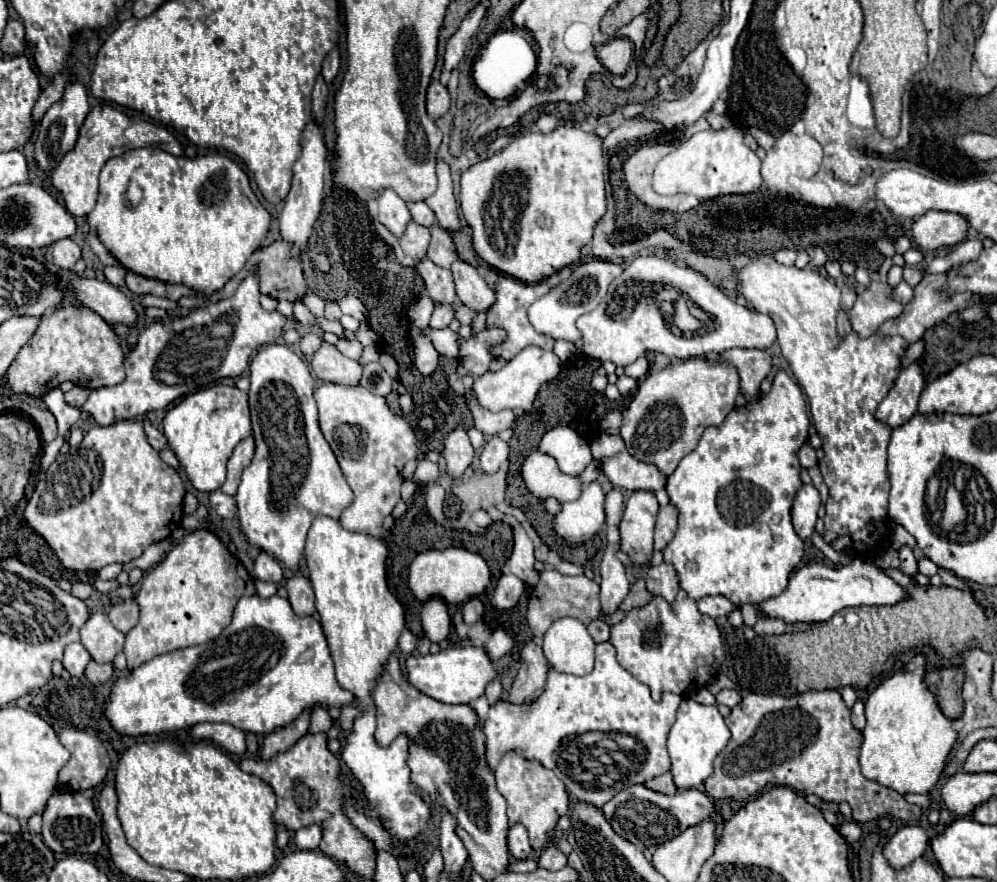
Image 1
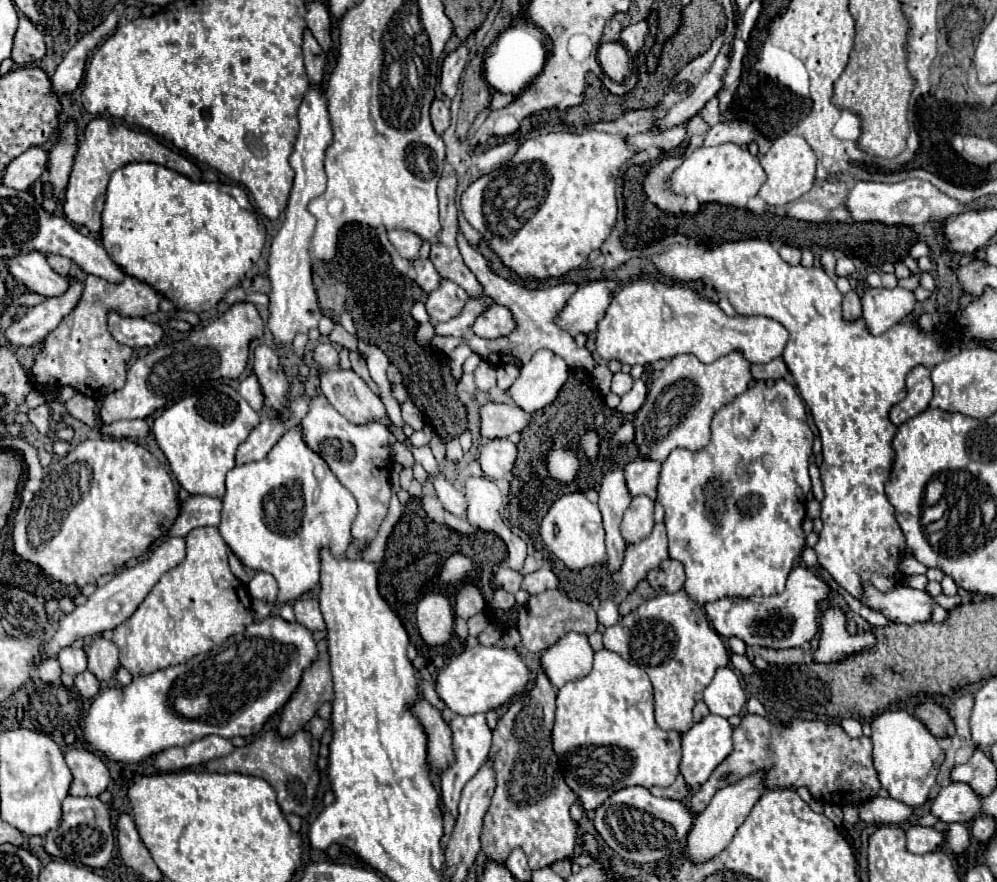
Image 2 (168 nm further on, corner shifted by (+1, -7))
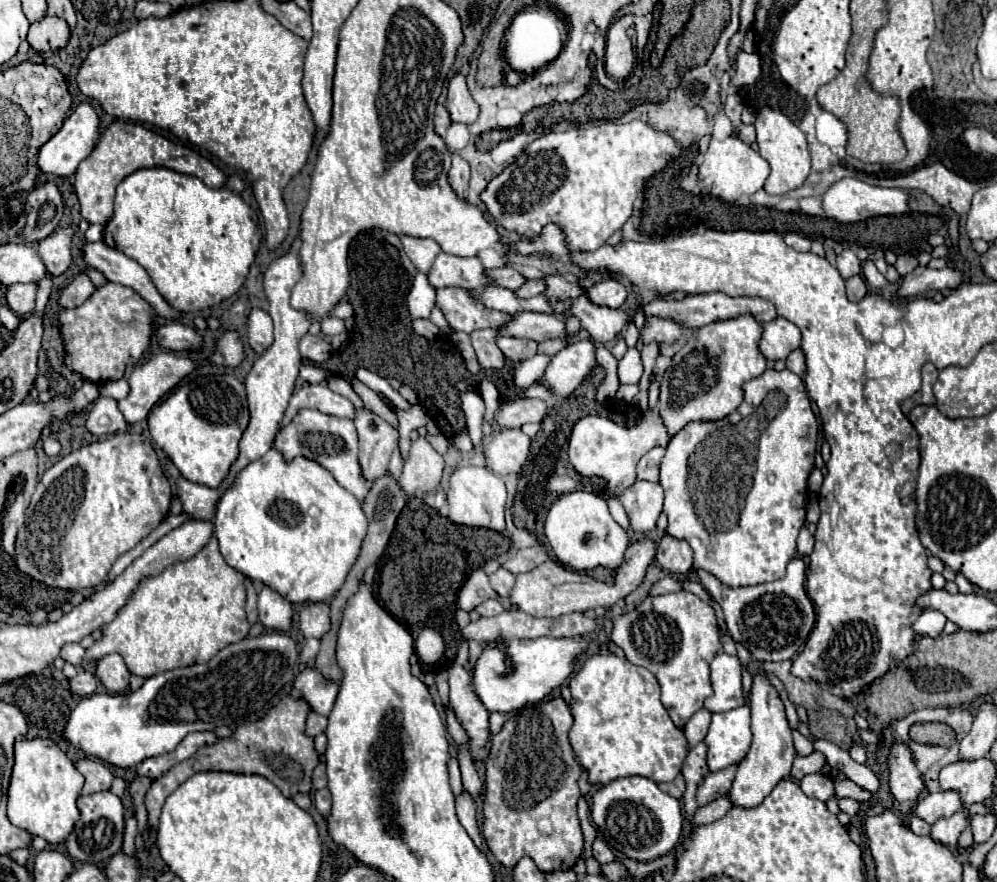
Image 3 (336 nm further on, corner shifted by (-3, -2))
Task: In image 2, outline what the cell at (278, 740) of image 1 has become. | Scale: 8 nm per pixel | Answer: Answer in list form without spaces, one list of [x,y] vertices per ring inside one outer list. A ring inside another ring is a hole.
[[[318,642],[318,650],[318,660],[304,672],[298,690],[282,710],[278,724],[280,738],[290,738],[294,732],[302,730],[318,714],[318,708],[326,700],[332,700],[332,676],[326,644]]]

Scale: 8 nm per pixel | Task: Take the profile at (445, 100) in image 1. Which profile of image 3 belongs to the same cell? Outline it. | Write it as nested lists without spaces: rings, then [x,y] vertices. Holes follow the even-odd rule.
[[[438,105],[436,107],[436,117],[434,117],[434,129],[436,129],[436,135],[440,135],[440,137],[444,137],[446,135],[446,129],[450,127],[450,115],[448,115],[448,111],[446,111],[446,107],[444,105]]]

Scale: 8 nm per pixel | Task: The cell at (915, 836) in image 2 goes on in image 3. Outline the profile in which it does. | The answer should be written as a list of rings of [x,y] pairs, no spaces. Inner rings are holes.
[[[962,807],[960,811],[956,811],[952,817],[948,819],[940,819],[932,825],[932,839],[942,843],[942,845],[948,845],[948,847],[954,847],[958,843],[958,837],[960,833],[970,825],[970,819],[968,819],[968,809]]]

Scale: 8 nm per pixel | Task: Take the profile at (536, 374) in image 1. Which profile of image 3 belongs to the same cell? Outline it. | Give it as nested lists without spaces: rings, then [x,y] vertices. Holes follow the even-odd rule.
[[[592,339],[574,341],[554,355],[544,373],[544,383],[556,397],[568,397],[588,379],[596,365],[596,343]]]

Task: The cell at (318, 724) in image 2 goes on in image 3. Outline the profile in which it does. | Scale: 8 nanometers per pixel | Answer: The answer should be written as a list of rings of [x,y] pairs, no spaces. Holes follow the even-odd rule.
[[[312,711],[312,713],[308,715],[308,719],[306,719],[306,729],[304,729],[304,733],[306,733],[308,737],[316,737],[316,735],[324,733],[326,723],[328,723],[328,719],[326,719],[324,715],[318,715],[318,713]]]

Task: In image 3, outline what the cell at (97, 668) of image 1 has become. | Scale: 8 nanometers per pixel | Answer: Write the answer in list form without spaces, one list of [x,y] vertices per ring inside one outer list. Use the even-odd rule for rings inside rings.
[[[78,669],[78,675],[74,679],[70,679],[72,693],[76,693],[80,697],[92,695],[96,691],[96,687],[98,687],[98,681],[90,669]]]

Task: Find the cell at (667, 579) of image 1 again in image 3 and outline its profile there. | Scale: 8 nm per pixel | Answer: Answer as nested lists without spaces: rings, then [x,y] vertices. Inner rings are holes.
[[[664,535],[656,549],[656,563],[674,575],[686,575],[692,569],[692,549],[684,539],[676,539],[672,535]]]

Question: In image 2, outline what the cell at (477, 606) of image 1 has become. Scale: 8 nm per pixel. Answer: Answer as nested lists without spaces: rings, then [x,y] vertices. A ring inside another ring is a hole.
[[[466,584],[466,586],[464,586],[462,590],[458,590],[458,594],[456,594],[456,606],[454,606],[454,610],[456,610],[456,616],[468,620],[468,618],[472,618],[474,614],[482,612],[482,610],[484,610],[484,604],[486,604],[486,602],[484,602],[478,586]]]

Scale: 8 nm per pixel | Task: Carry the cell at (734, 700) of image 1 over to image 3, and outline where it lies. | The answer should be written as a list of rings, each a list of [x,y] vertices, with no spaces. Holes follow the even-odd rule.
[[[720,653],[710,663],[710,681],[714,695],[704,701],[710,713],[722,713],[744,705],[742,697],[742,667],[736,655]]]

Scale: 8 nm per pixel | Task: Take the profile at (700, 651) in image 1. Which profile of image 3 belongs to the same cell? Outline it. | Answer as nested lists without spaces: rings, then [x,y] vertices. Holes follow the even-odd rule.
[[[676,591],[658,597],[646,597],[638,607],[614,619],[612,641],[624,651],[634,665],[646,667],[662,689],[662,705],[670,713],[676,727],[684,727],[688,719],[702,709],[706,697],[712,695],[710,661],[722,651],[718,639],[718,621],[714,609],[688,591]]]

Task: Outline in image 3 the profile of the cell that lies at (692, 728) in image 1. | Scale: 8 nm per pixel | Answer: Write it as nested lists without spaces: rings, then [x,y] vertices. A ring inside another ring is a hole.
[[[742,705],[738,709],[712,715],[712,723],[704,741],[708,745],[710,771],[738,765],[746,757],[752,743],[750,707]]]

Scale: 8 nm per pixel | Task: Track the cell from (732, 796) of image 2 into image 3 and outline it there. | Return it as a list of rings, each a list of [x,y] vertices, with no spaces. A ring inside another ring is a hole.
[[[766,673],[754,675],[754,683],[752,683],[752,691],[750,691],[750,709],[752,709],[754,739],[752,739],[748,755],[738,765],[736,779],[728,793],[732,799],[732,805],[740,805],[740,807],[760,805],[762,799],[776,787],[776,783],[790,775],[792,761],[796,755],[794,745],[792,745],[792,731],[790,731],[788,719],[786,719],[786,711],[784,711],[784,703],[780,699],[778,691],[774,689],[774,685],[770,683],[770,679],[766,677]]]

